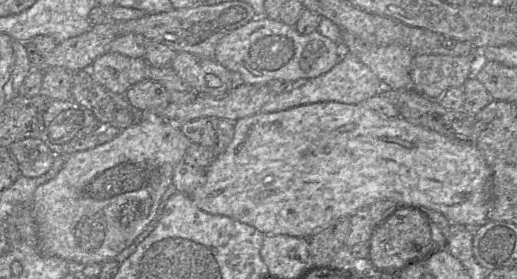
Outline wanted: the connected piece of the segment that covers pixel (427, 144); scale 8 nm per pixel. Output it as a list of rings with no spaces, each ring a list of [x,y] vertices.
[[[327,101],[300,105],[277,112],[258,112],[237,120],[231,143],[206,168],[205,183],[190,194],[190,197],[201,210],[213,215],[223,215],[238,220],[253,226],[264,235],[281,234],[309,238],[340,217],[351,217],[360,208],[370,207],[379,200],[393,200],[400,206],[415,207],[424,211],[437,211],[445,216],[451,224],[460,224],[476,229],[489,222],[491,176],[490,167],[473,143],[451,139],[425,127],[413,125],[402,117],[386,119],[363,103],[346,104]]]

